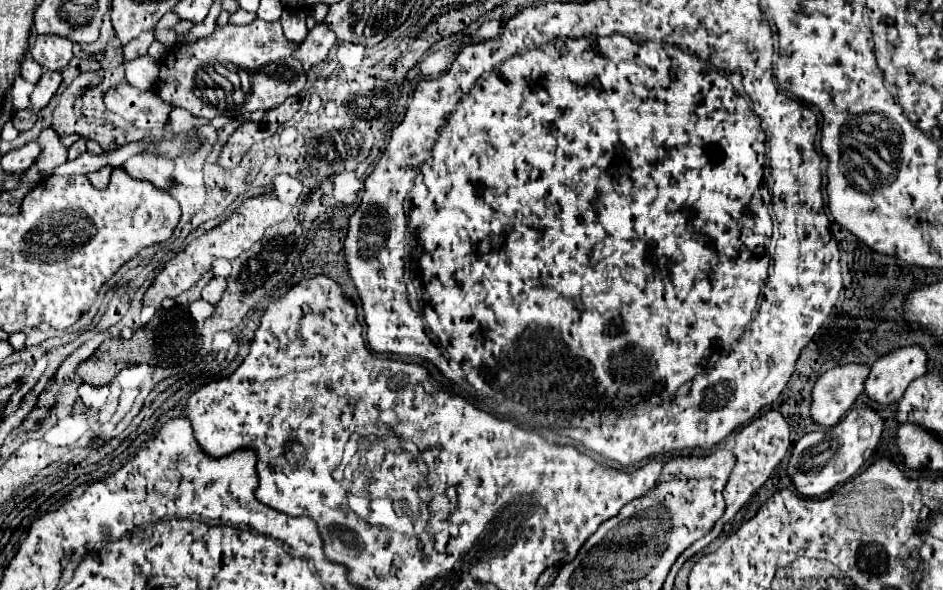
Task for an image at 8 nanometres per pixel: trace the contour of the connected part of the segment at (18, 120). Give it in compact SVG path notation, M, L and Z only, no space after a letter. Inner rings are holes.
M21 110L21 112L17 112L17 114L13 116L13 124L15 124L15 128L17 128L19 132L31 130L31 128L35 126L35 122L37 122L37 114L35 114L33 110Z

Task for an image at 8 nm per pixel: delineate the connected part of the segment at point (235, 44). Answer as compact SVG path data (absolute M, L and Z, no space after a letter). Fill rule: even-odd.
M255 18L247 26L219 26L215 32L203 40L197 40L195 44L177 44L173 46L165 60L161 62L159 72L159 84L157 92L161 100L171 104L173 108L183 108L193 116L213 120L215 116L233 116L241 118L247 112L255 110L269 110L283 104L289 96L297 96L305 88L305 72L301 64L293 58L297 44L287 40L279 22L265 22L261 18ZM215 68L231 68L231 84L221 74L217 74Z

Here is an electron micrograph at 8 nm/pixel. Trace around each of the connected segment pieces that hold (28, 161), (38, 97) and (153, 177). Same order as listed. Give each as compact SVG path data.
M29 142L23 148L11 150L1 158L1 166L5 172L9 174L17 174L17 172L25 172L27 168L31 168L35 164L35 160L41 154L41 146L37 142Z
M45 72L41 76L41 80L37 82L33 94L31 94L31 108L35 112L43 110L51 102L51 98L55 96L59 84L61 84L61 74L59 72Z
M143 154L143 156L133 156L125 162L123 166L131 176L139 178L139 180L149 180L151 184L155 184L157 188L171 188L173 180L173 162L171 160L163 160L163 158L157 158L157 156L149 156L149 154Z

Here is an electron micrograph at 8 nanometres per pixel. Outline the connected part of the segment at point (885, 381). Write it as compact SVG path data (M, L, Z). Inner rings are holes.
M899 348L879 358L865 380L863 394L881 406L901 400L907 386L927 372L927 354L915 348Z

